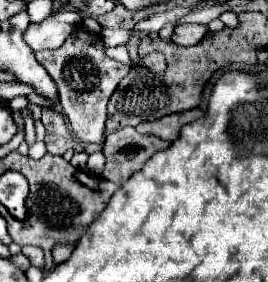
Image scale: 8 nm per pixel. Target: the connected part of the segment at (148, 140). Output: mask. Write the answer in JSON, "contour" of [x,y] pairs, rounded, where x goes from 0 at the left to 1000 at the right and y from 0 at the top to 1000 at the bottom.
{"contour":[[[493,447],[433,461],[396,482],[381,532],[396,553],[396,596],[373,624],[425,652],[463,652],[493,610],[515,610],[530,596],[537,567],[567,553],[567,539],[619,518],[627,504],[582,482],[515,475]]]}

